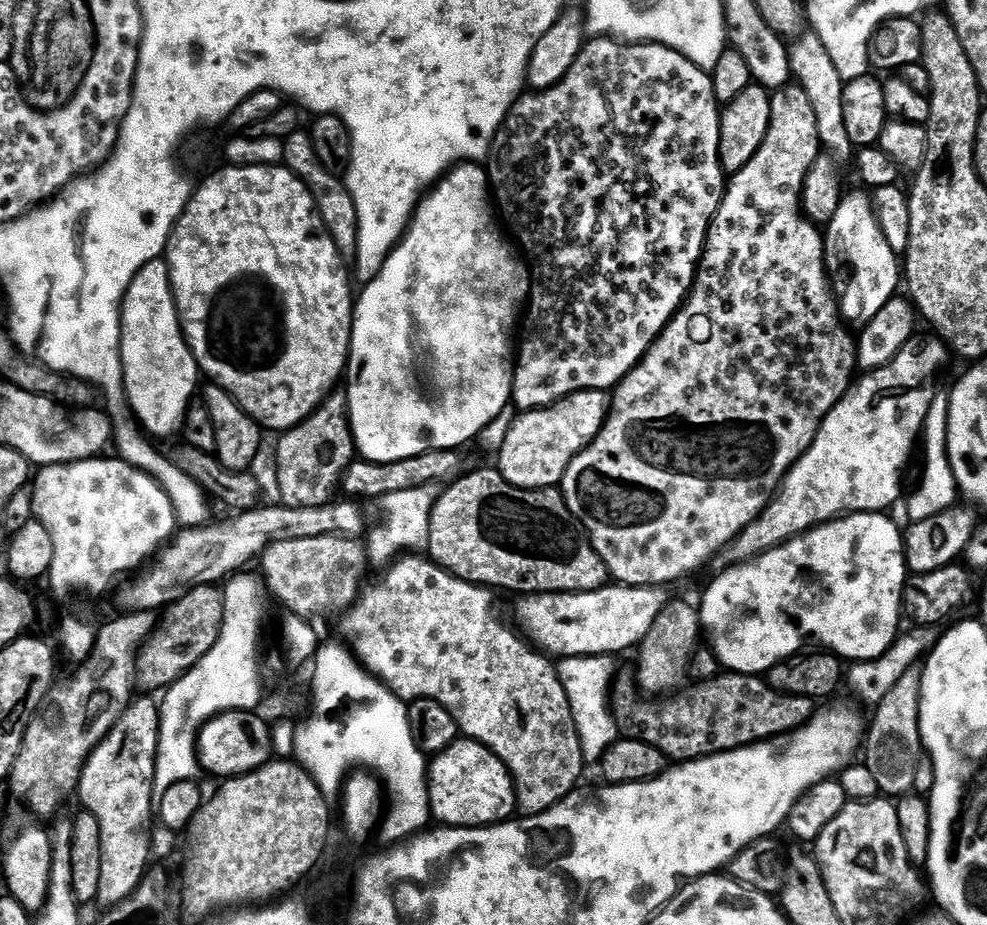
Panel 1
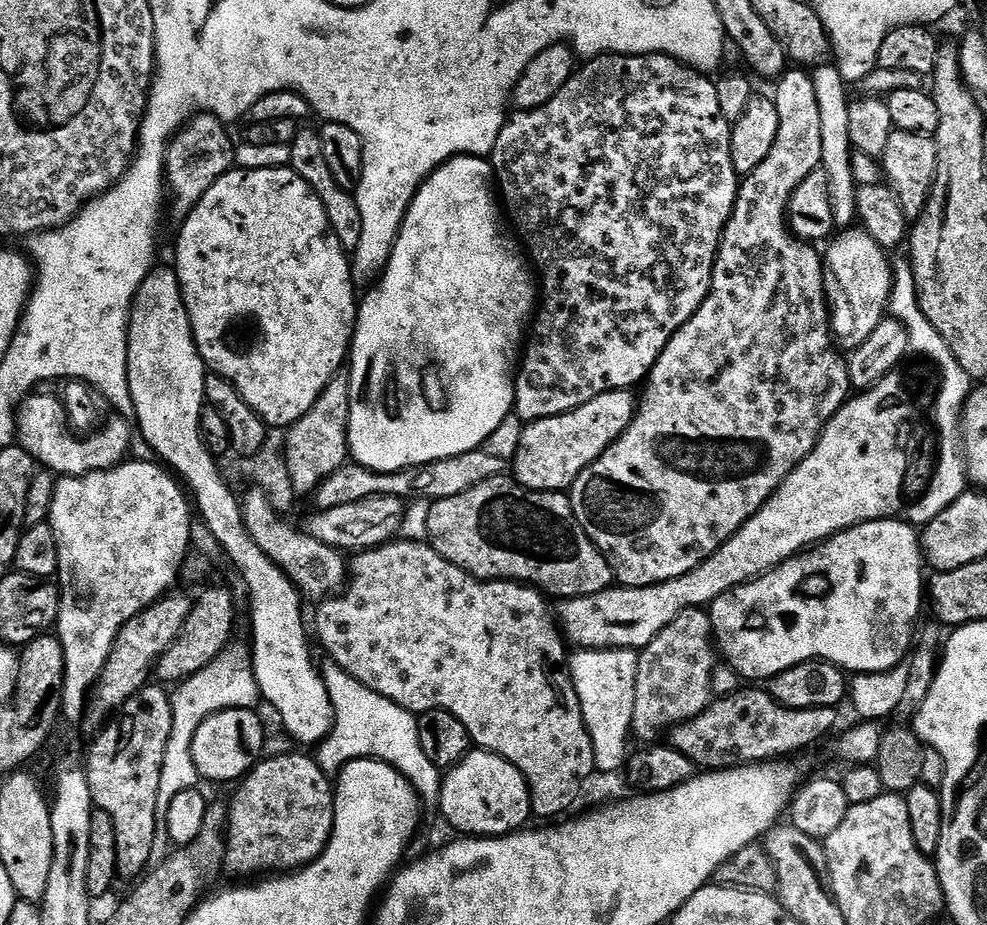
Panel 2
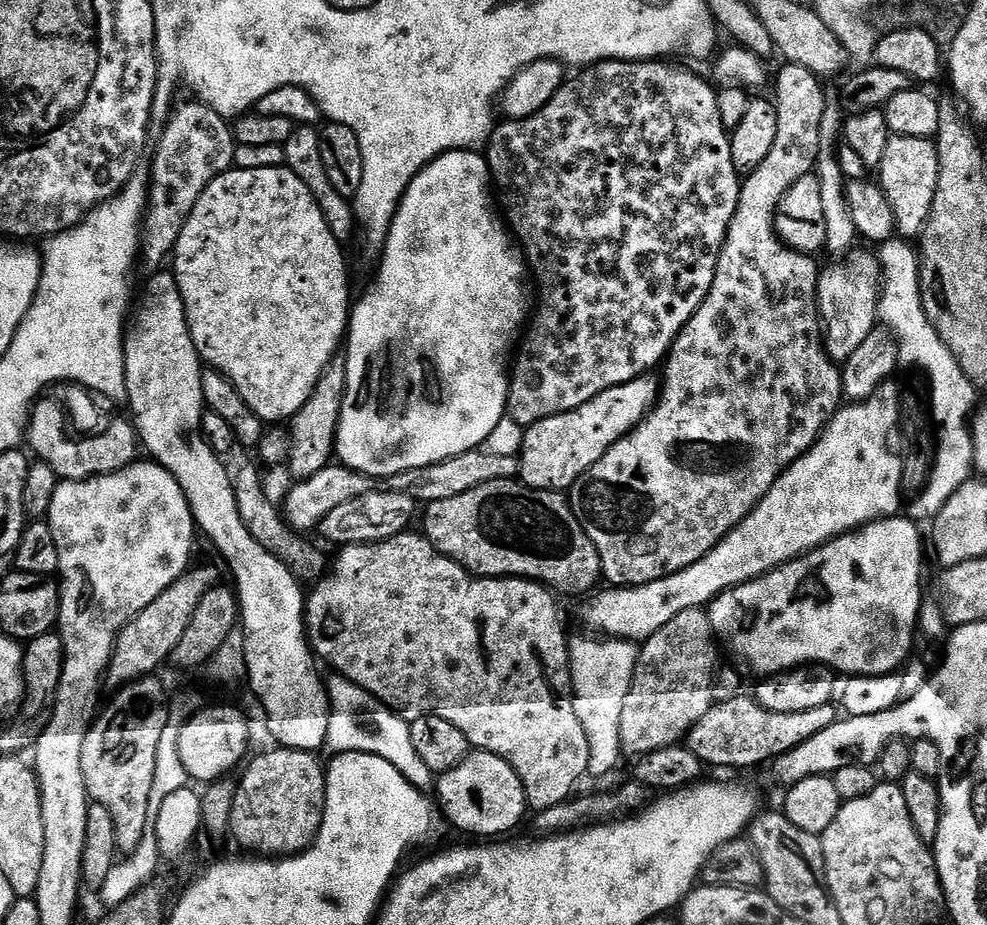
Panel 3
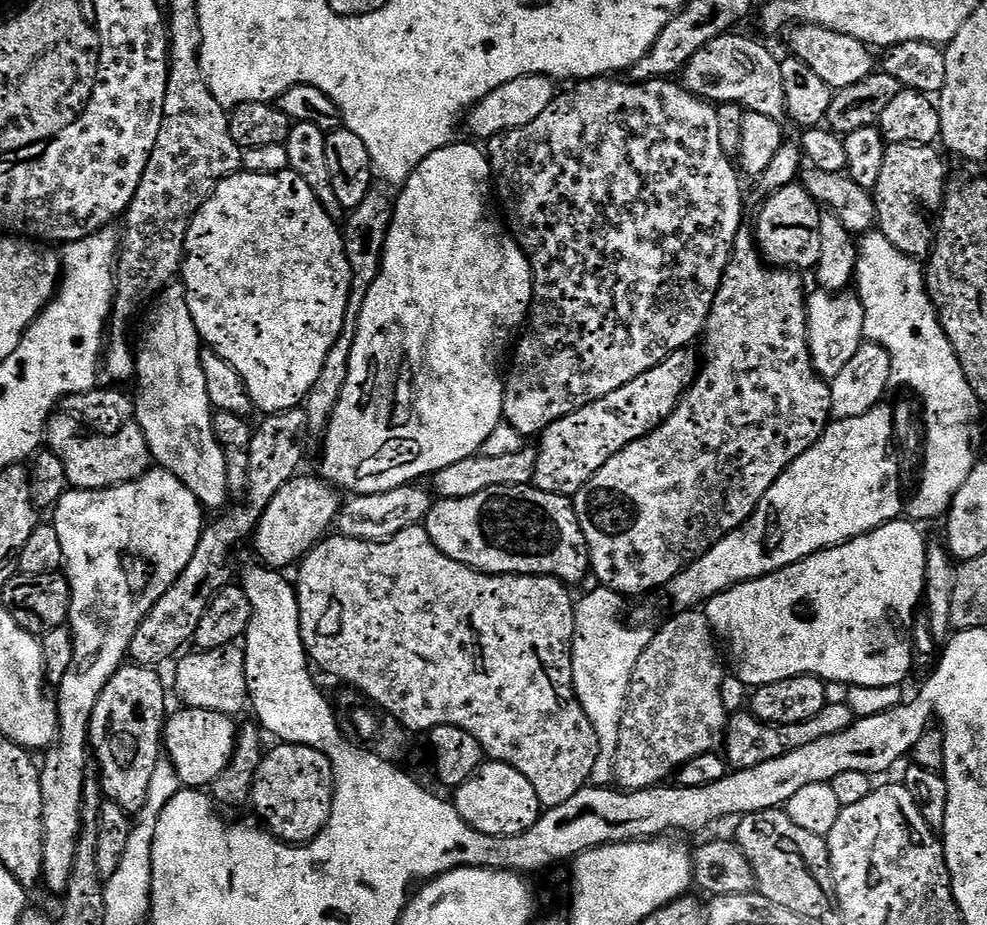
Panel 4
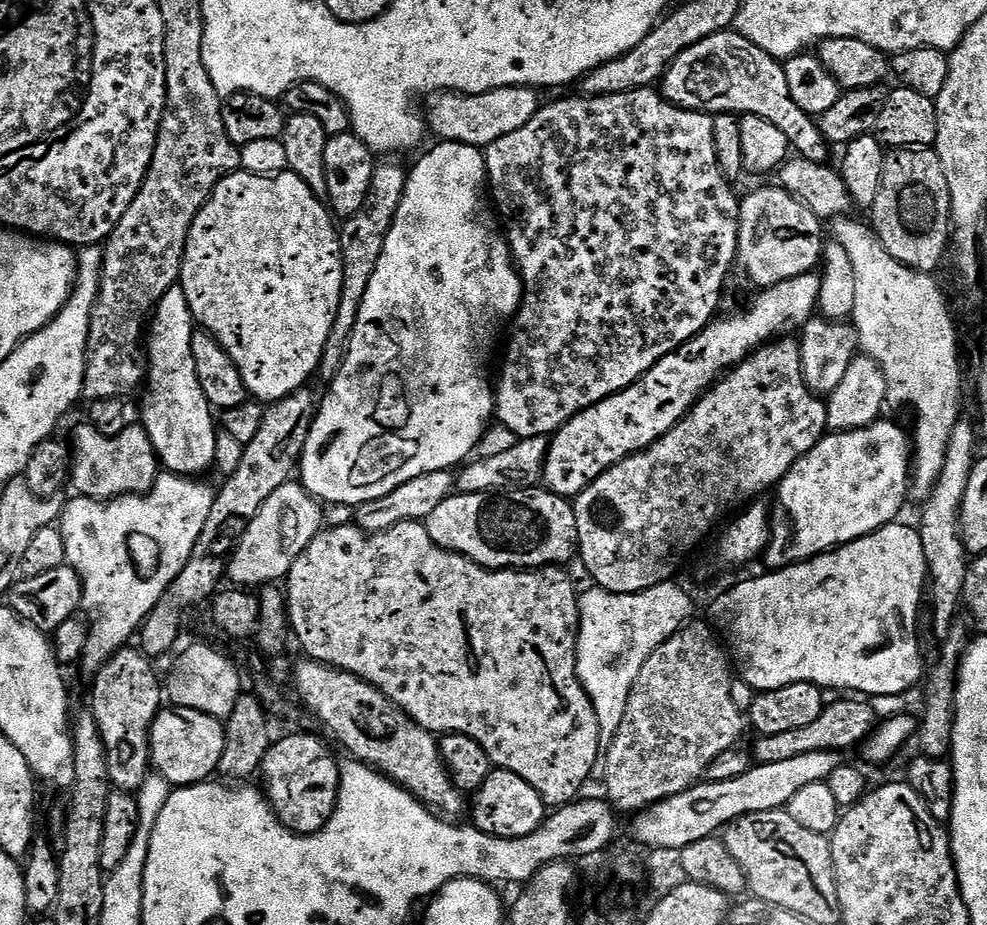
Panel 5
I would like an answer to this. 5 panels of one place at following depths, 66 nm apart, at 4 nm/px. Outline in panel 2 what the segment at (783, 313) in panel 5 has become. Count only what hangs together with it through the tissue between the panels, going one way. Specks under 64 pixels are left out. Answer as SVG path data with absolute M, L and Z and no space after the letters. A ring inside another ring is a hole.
M628 390L603 392L598 398L578 406L572 412L567 412L561 416L551 416L550 418L531 421L525 427L528 429L520 436L520 444L517 443L515 445L515 479L523 488L528 489L530 492L567 493L571 489L573 482L578 478L578 474L582 474L582 470L589 468L631 426L632 418L638 411L637 397L632 397L632 394Z

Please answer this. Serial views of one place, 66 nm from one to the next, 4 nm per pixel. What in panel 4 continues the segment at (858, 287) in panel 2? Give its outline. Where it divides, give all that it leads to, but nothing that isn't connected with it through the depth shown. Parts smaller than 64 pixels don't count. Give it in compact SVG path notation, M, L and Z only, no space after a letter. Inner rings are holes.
M816 290L816 293L807 297L808 305L808 345L810 358L814 370L831 381L844 369L846 362L858 354L864 339L864 311L859 295L855 291L825 292Z

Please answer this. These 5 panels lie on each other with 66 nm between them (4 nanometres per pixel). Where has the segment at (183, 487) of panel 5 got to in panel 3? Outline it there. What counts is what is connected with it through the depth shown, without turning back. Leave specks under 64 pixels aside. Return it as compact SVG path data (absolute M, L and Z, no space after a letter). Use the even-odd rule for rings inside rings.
M133 462L127 468L111 472L105 476L91 476L88 480L66 480L63 481L54 490L54 502L50 502L50 510L46 517L46 523L54 534L54 543L58 546L58 562L60 570L58 573L58 583L60 586L60 619L58 621L58 634L64 643L64 665L62 666L62 678L58 682L56 698L50 705L52 717L48 720L48 725L44 728L44 733L37 735L34 740L34 767L36 777L40 780L40 797L42 798L42 827L46 829L46 846L42 850L42 870L39 876L42 876L42 890L48 890L48 876L50 868L62 868L62 874L66 874L66 880L70 880L70 868L72 868L72 878L82 878L84 875L84 851L86 850L86 818L88 817L88 805L90 797L86 790L86 782L82 774L82 742L86 742L86 734L92 728L98 715L96 703L100 700L100 680L105 679L108 671L108 664L112 661L112 651L116 648L116 640L120 637L120 631L158 594L162 594L168 587L178 579L181 574L188 571L192 560L192 539L198 536L197 521L192 518L192 511L178 486L178 482L171 474L155 462L140 464Z

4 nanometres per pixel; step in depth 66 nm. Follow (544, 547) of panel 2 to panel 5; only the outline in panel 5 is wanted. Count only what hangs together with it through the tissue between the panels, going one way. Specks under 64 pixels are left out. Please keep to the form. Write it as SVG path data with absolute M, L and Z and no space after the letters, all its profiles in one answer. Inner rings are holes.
M516 486L508 491L459 493L447 496L426 521L430 538L447 552L456 552L484 568L493 570L535 570L568 566L578 552L576 509L563 496L555 496L540 486Z

